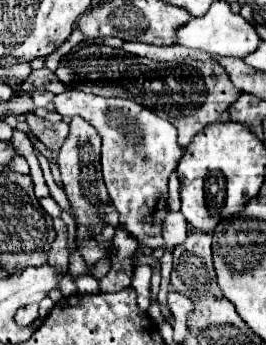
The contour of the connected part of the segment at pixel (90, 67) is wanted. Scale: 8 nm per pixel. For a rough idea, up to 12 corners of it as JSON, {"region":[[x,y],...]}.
{"region":[[87,44],[67,88],[129,100],[183,148],[241,96],[215,58],[153,62]]}

